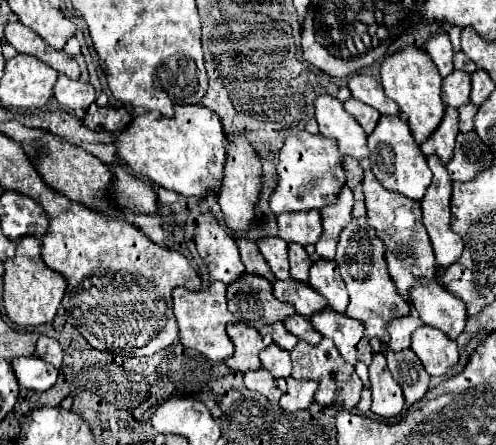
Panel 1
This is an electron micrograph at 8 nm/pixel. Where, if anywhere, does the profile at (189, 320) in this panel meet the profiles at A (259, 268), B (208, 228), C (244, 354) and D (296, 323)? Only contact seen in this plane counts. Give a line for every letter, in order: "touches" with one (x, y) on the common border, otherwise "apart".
A: apart
B: touches (218, 282)
C: touches (231, 343)
D: apart

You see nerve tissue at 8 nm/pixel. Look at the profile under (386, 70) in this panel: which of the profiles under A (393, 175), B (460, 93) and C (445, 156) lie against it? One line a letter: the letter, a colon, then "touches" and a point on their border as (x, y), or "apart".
A: touches (410, 129)
B: touches (440, 94)
C: touches (437, 128)

